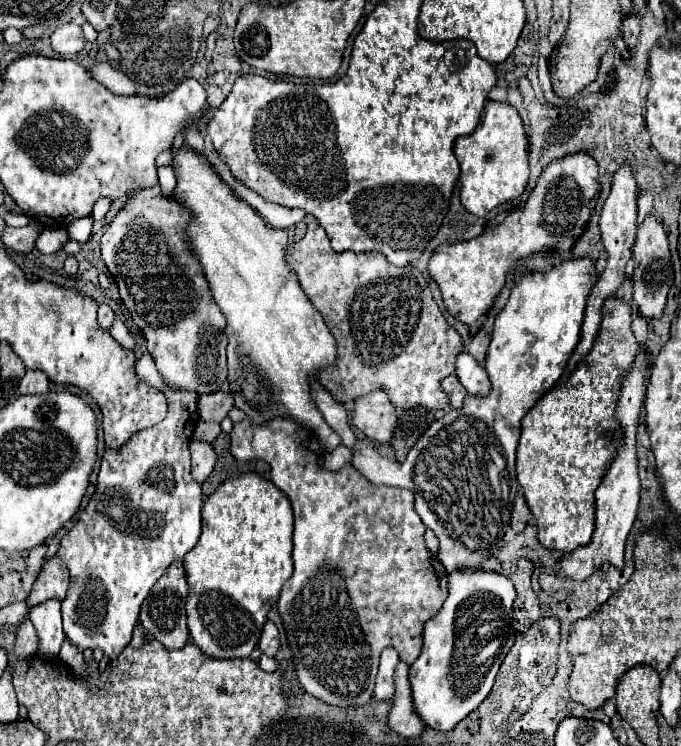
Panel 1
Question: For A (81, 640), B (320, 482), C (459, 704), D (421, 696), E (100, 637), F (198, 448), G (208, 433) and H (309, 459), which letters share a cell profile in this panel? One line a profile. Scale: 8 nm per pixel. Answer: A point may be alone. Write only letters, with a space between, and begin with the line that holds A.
A E
B H
C D
F
G

